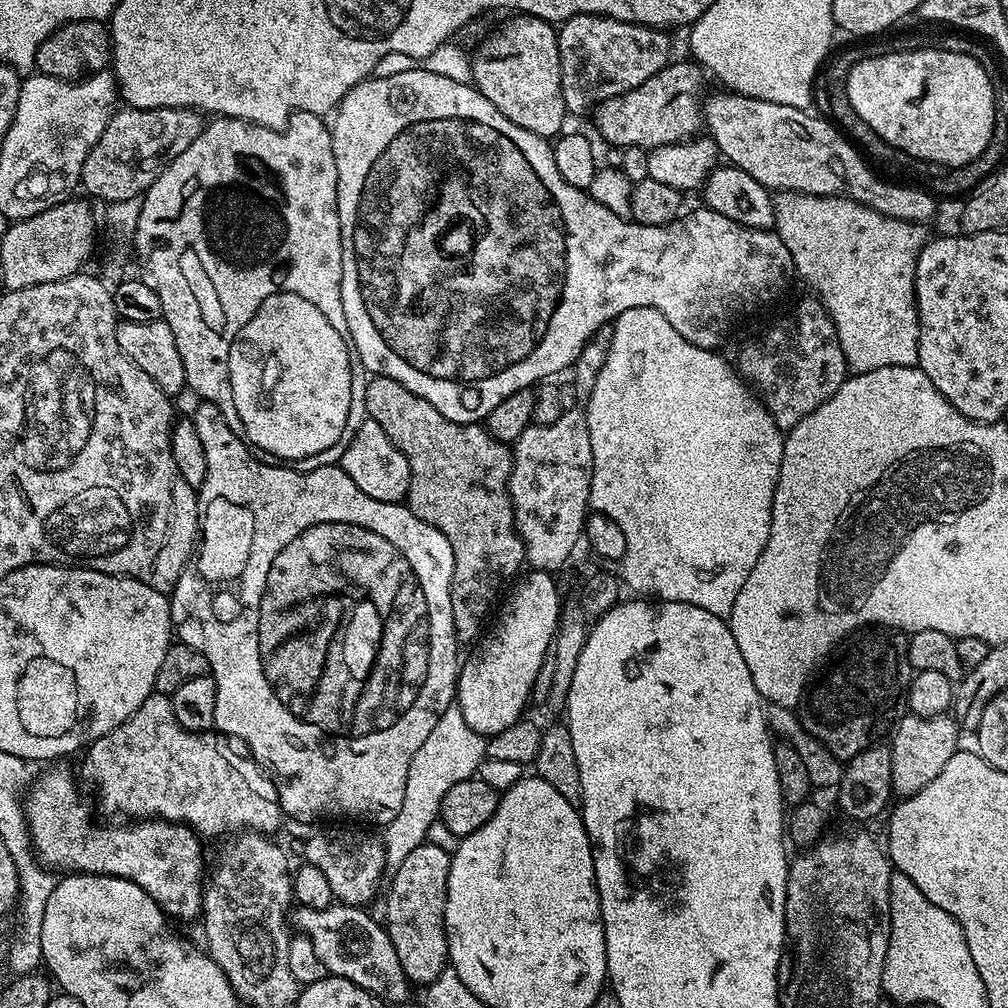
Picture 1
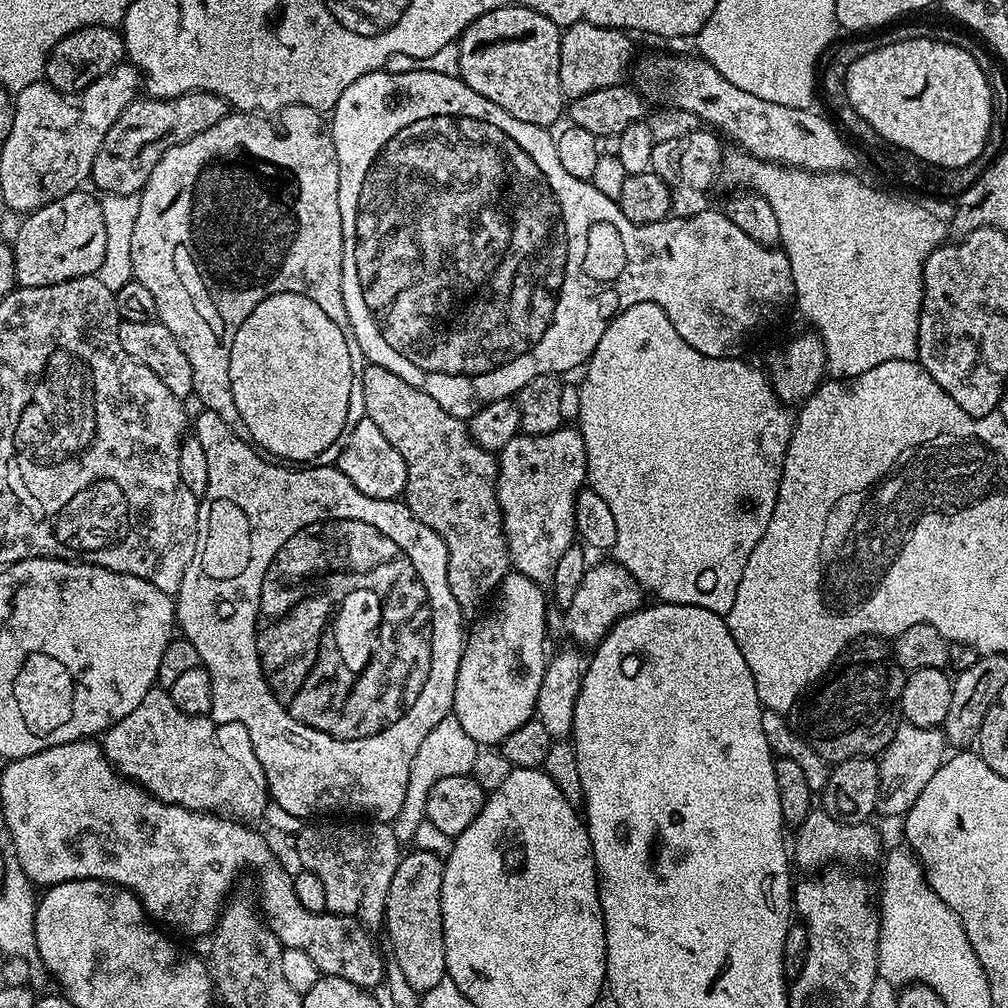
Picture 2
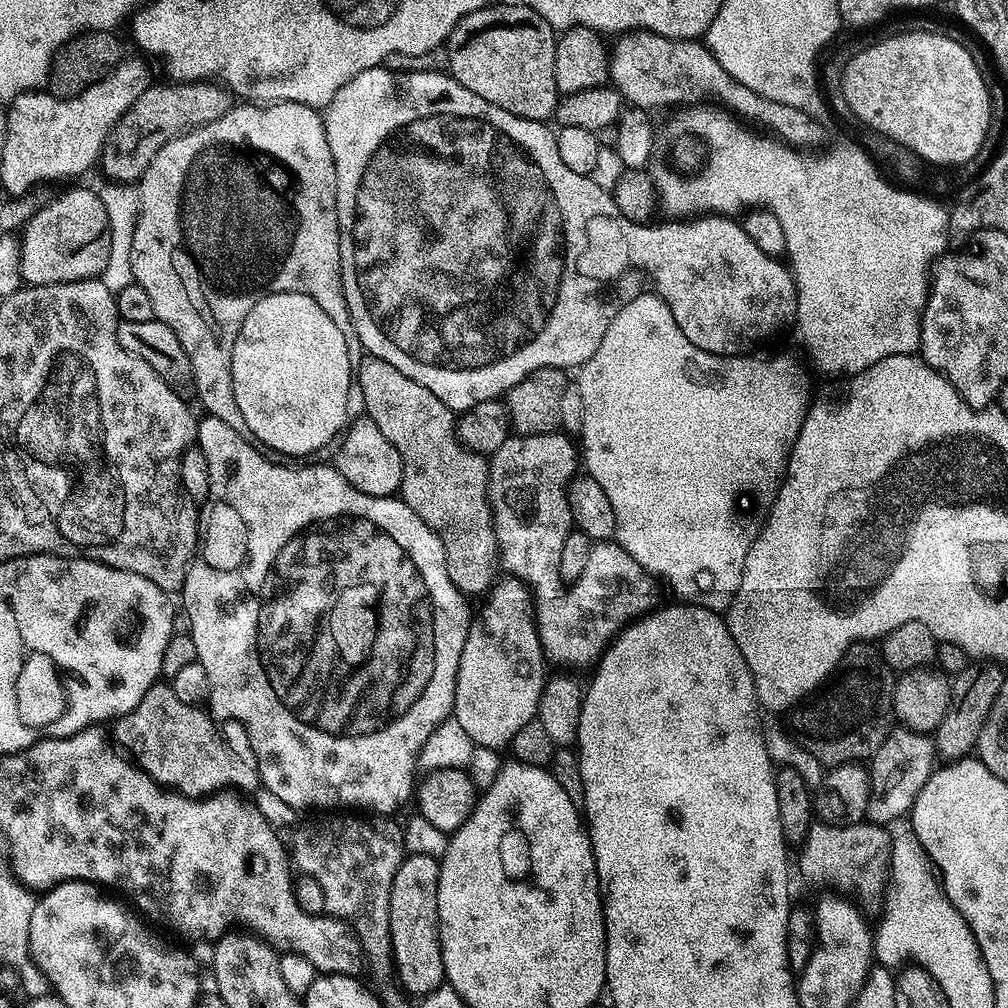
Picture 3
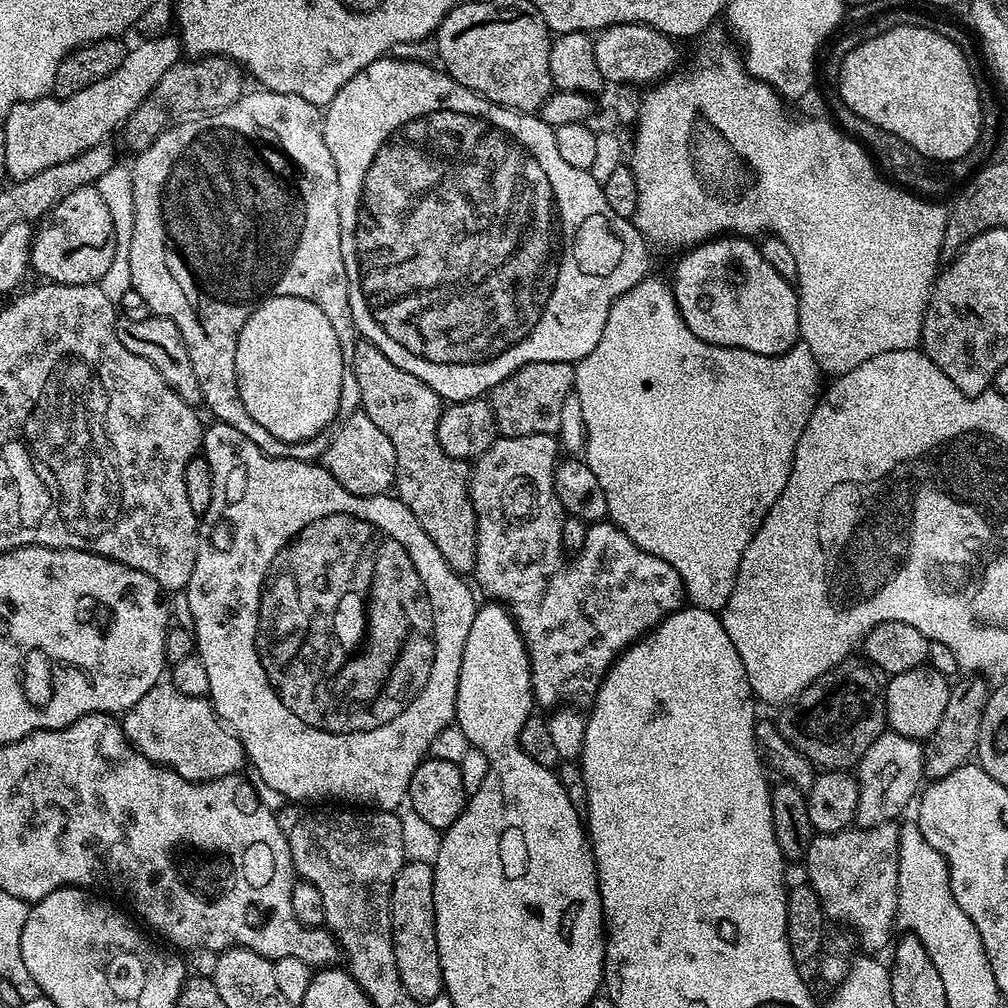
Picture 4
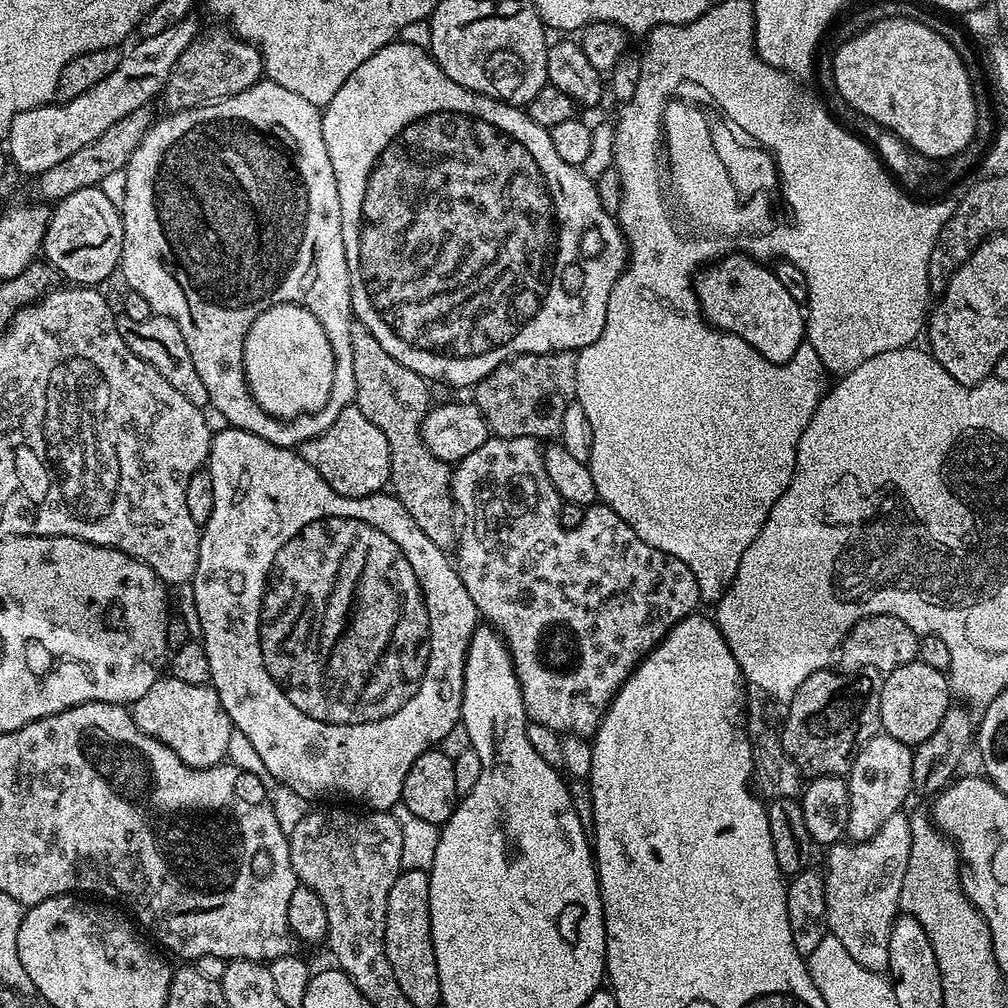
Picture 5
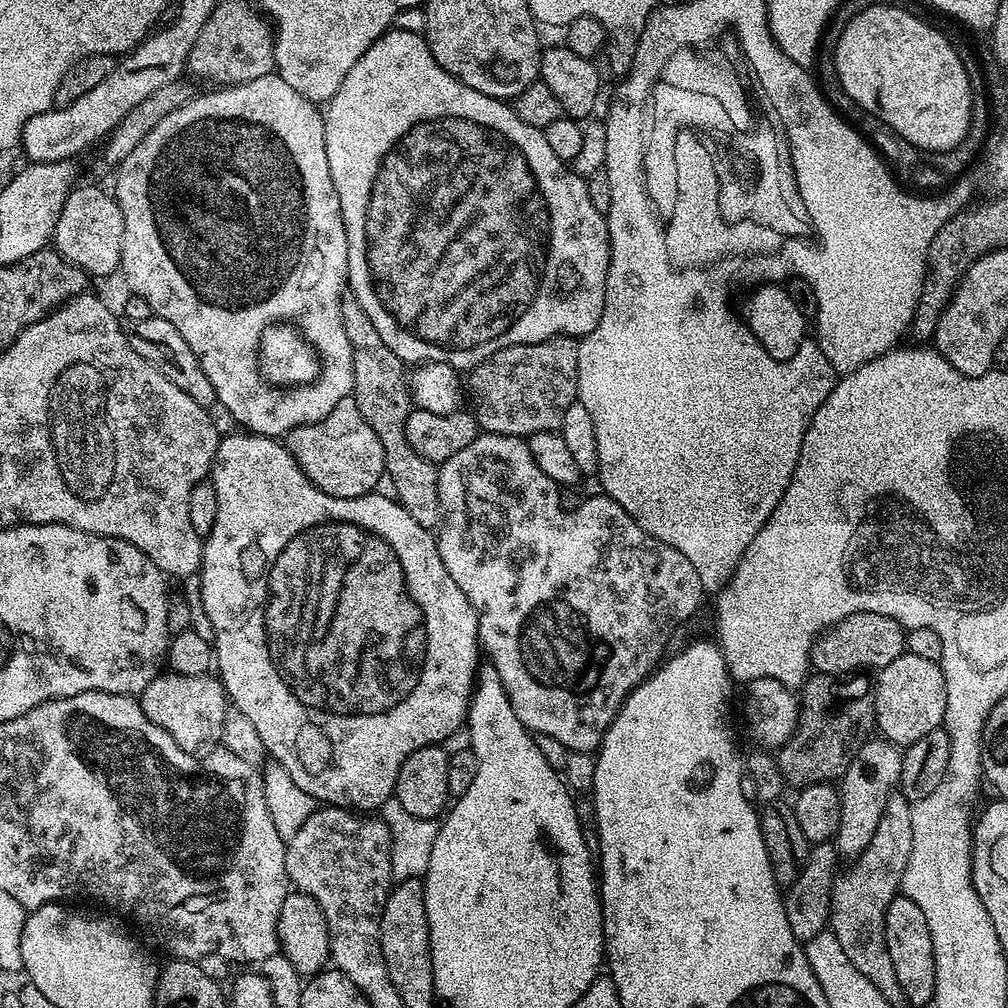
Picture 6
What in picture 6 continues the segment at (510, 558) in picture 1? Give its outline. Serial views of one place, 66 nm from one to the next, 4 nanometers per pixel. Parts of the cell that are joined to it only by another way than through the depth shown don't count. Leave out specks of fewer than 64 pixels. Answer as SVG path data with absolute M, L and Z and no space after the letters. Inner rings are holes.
M345 295L340 305L342 306L342 328L346 330L346 339L350 341L350 350L354 354L352 396L358 410L362 410L362 418L366 418L366 422L370 422L370 430L374 430L374 434L378 434L378 442L382 442L387 483L392 483L393 490L391 489L391 491L394 493L395 499L399 500L400 505L406 510L406 514L410 514L410 518L414 518L414 522L418 522L418 526L429 530L439 529L442 523L442 509L438 494L437 465L422 458L422 454L418 454L414 450L414 446L410 446L410 442L406 440L406 418L414 407L410 376L406 371L406 365L403 360L398 358L398 354L394 354L394 350L390 350L390 346L386 346L386 342L382 342L378 330L374 330L374 322L370 322L369 315L366 314L366 310L362 310L362 306L356 301L355 296Z

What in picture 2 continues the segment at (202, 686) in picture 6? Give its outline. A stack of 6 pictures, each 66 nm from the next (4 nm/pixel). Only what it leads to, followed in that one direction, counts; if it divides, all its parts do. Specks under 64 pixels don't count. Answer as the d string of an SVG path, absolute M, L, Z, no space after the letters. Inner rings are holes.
M153 686L146 694L146 698L142 698L142 702L138 702L138 706L134 706L134 710L126 714L126 718L122 718L103 733L102 747L104 757L123 775L135 780L137 784L147 788L153 796L165 800L167 804L181 804L184 808L195 812L227 810L245 821L256 822L252 821L256 819L259 821L270 801L269 797L263 797L256 791L249 775L234 762L233 753L227 752L216 741L216 731L217 725L208 716L186 714L174 704L171 691Z

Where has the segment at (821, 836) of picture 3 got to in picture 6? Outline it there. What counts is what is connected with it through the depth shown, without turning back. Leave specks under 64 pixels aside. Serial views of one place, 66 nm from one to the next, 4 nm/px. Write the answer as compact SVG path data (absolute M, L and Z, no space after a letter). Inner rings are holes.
M898 790L886 802L882 822L874 830L874 838L866 850L851 861L837 875L833 882L832 910L830 930L838 938L838 946L854 967L870 978L878 990L894 1006L905 1003L902 986L898 986L898 977L894 975L894 962L890 959L890 950L886 950L886 906L900 892L902 874L906 862L910 862L910 850L914 846L914 825L910 823L912 804Z

